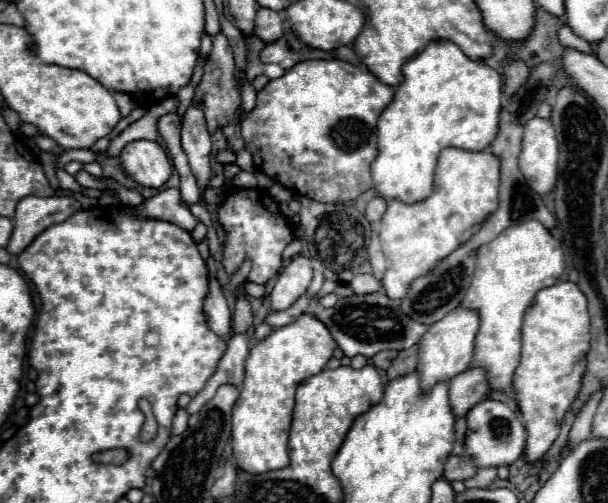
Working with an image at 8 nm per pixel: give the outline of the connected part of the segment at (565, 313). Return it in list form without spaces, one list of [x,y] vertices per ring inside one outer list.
[[[571,281],[555,283],[553,287],[541,289],[523,319],[523,351],[519,367],[513,375],[513,391],[519,403],[519,411],[527,429],[537,437],[529,435],[523,457],[527,463],[537,463],[553,445],[559,435],[561,421],[575,401],[583,373],[587,367],[589,351],[589,321],[587,321],[587,299],[579,293],[579,287]]]

